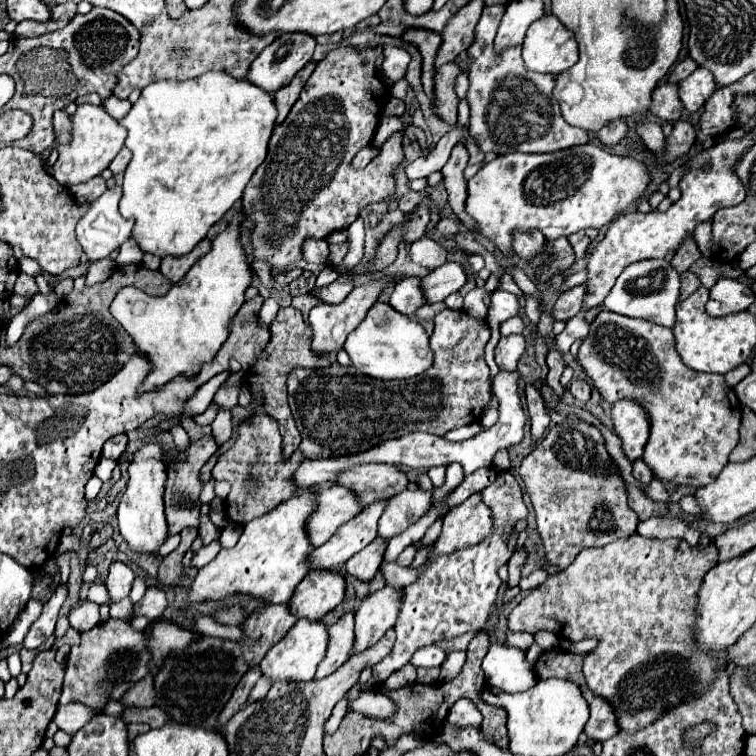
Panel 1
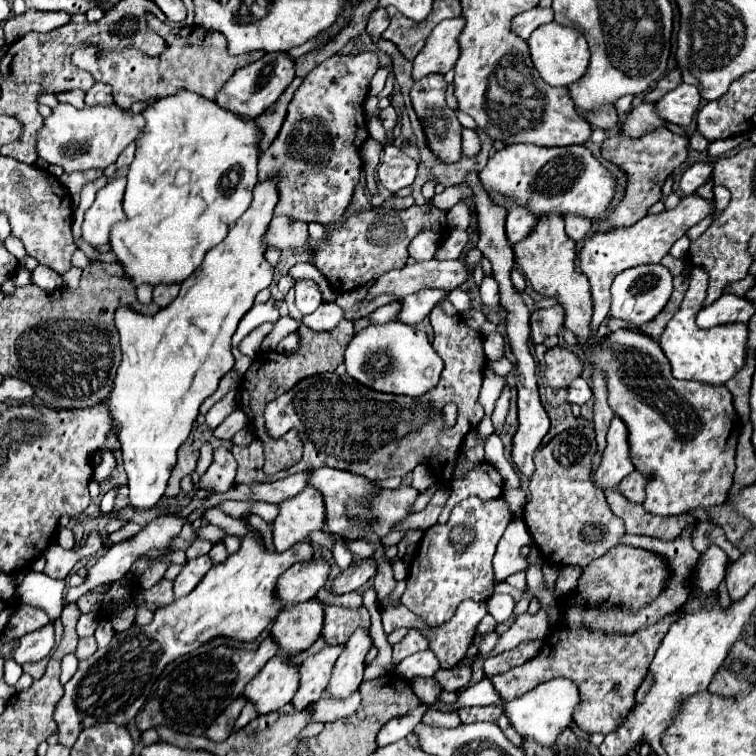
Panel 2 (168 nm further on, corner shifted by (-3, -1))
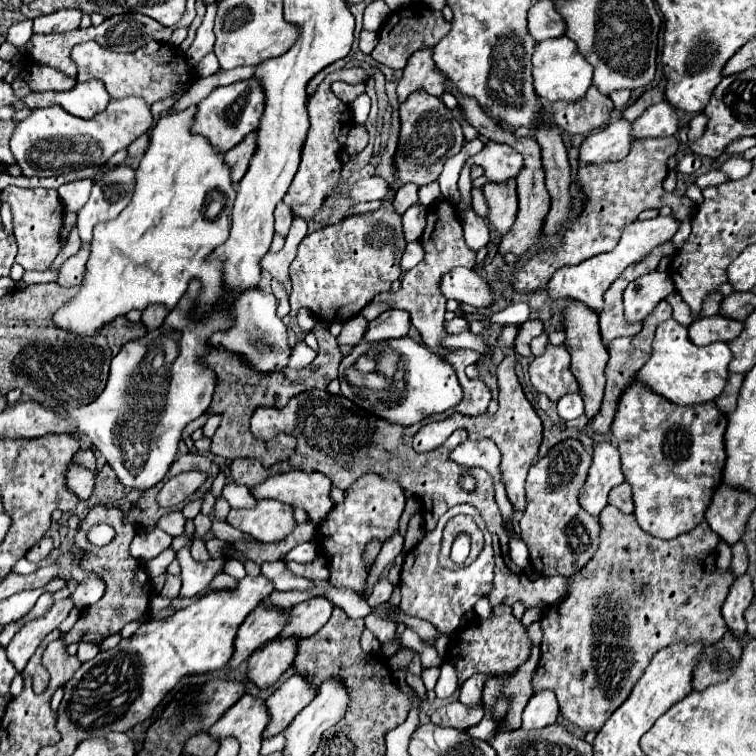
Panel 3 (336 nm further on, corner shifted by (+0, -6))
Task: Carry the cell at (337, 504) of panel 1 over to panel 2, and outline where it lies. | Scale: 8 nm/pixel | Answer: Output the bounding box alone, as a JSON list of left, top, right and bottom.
[272,488,324,552]

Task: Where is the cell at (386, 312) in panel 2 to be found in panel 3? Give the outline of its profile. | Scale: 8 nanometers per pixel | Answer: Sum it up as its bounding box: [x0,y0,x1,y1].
[339,315,369,345]

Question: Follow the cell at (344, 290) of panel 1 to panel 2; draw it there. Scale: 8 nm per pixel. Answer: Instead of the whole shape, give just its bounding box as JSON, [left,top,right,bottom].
[294,280,322,316]

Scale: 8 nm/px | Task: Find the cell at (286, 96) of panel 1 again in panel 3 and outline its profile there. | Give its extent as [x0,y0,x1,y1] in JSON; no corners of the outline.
[225,131,257,183]

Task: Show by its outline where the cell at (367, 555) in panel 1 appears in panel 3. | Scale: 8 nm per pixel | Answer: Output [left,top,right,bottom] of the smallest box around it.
[279,597,333,639]

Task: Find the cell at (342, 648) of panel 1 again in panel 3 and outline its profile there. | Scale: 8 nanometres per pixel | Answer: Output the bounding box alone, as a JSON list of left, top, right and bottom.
[263,673,317,737]

